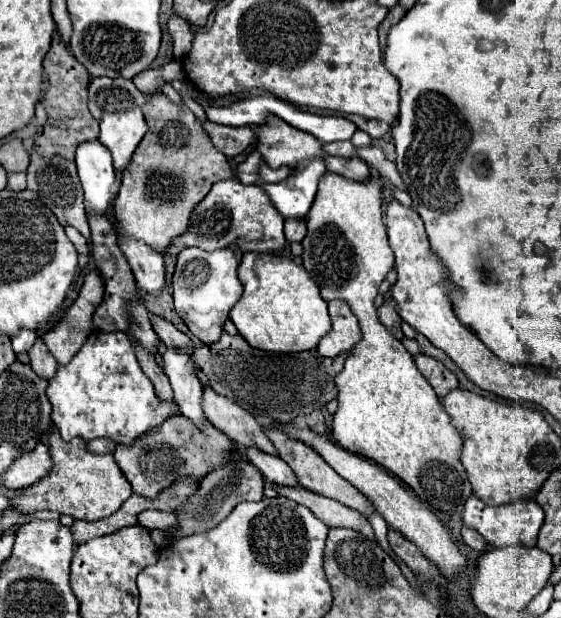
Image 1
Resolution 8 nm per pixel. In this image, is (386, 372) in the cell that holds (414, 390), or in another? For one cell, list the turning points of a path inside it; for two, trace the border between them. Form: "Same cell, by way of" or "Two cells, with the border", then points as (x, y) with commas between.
Same cell, by way of (411, 384), (392, 367)

